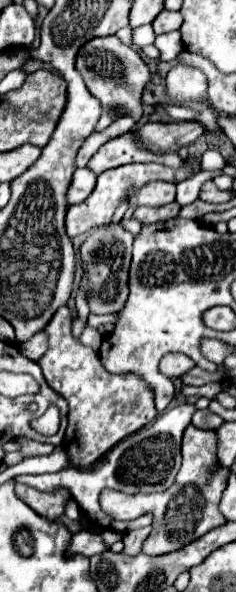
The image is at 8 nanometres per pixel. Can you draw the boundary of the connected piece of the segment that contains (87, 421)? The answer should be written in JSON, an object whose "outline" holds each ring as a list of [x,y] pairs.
{"outline":[[[68,305],[54,313],[52,321],[48,321],[48,325],[42,329],[42,333],[48,337],[48,349],[44,357],[40,357],[38,365],[42,367],[46,383],[70,405],[66,449],[76,467],[86,467],[98,461],[122,439],[150,423],[156,417],[156,409],[152,389],[148,389],[148,385],[144,385],[136,373],[108,373],[102,367],[98,353],[72,337],[72,323],[74,315]]]}

